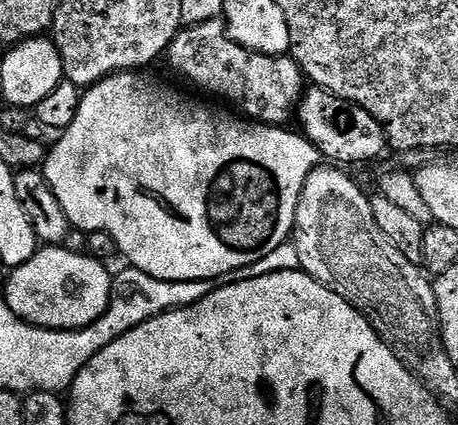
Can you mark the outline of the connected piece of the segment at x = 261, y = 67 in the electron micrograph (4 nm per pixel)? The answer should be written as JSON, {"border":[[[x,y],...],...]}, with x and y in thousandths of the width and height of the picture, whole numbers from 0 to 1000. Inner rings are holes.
{"border":[[[491,47],[437,49],[428,59],[410,59],[389,71],[380,85],[380,99],[371,104],[367,136],[371,153],[406,191],[417,191],[432,209],[461,219],[467,228],[487,228],[496,249],[509,252],[526,273],[566,287],[574,294],[627,292],[624,282],[640,278],[646,266],[651,231],[664,216],[664,184],[659,162],[642,144],[640,134],[618,129],[596,134],[550,120],[502,89],[502,75],[493,68]]]}

